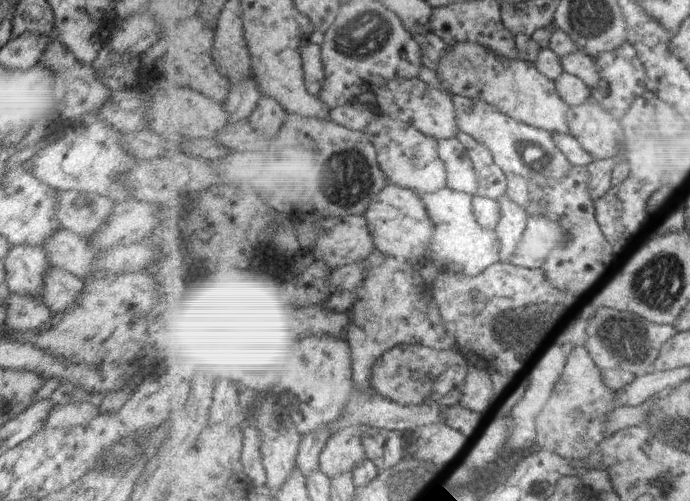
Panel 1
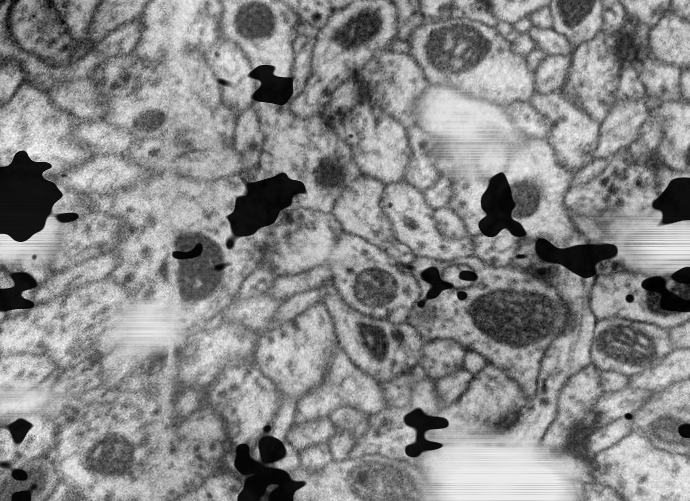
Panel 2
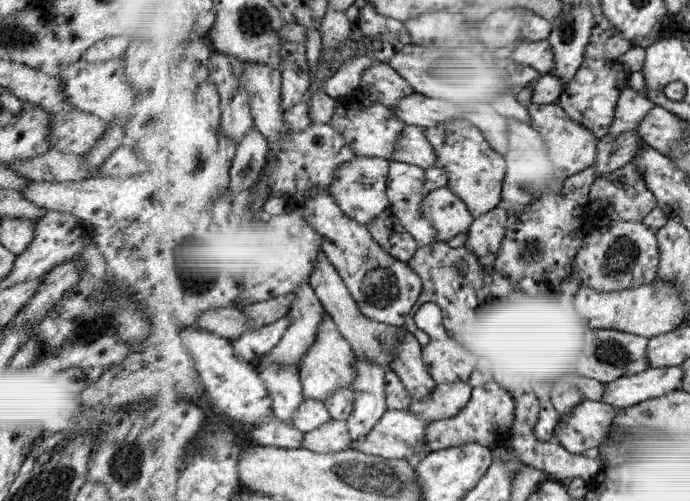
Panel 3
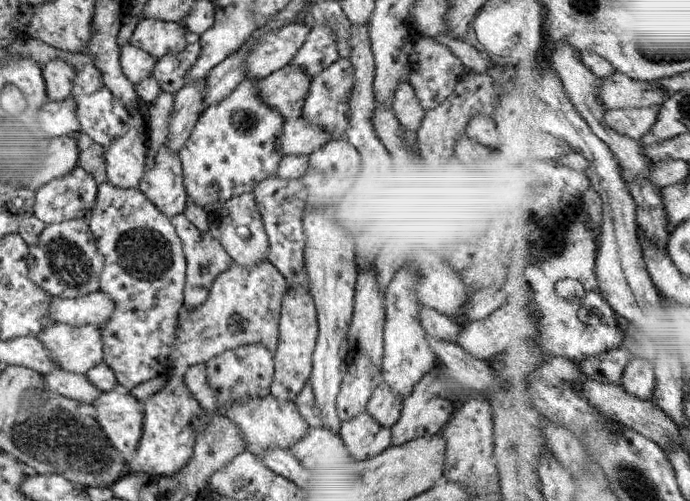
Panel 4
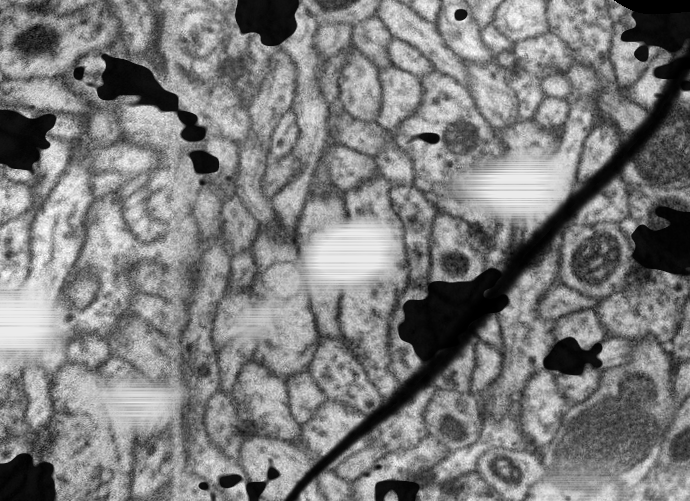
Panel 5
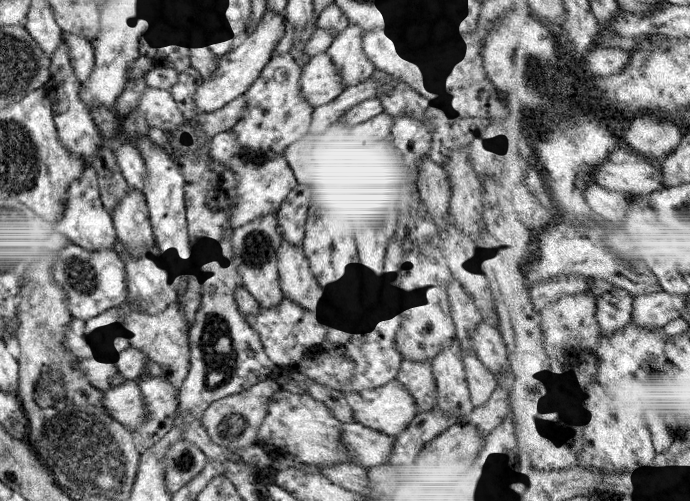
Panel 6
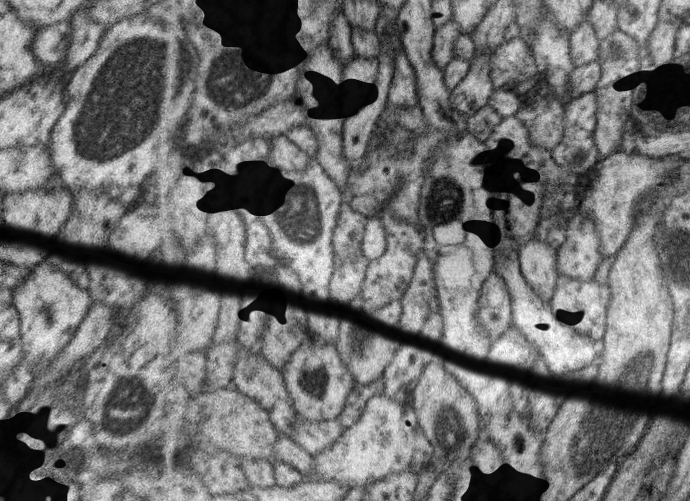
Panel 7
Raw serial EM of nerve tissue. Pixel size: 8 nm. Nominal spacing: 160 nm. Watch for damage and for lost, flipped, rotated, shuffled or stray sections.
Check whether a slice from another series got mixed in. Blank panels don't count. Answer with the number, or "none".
none

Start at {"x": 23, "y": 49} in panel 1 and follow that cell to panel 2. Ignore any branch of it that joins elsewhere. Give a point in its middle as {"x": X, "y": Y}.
{"x": 0, "y": 86}

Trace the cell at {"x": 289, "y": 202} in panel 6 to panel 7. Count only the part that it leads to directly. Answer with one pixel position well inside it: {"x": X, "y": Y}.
{"x": 376, "y": 244}

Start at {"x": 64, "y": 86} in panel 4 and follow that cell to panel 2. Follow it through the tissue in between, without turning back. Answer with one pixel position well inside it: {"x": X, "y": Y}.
{"x": 623, "y": 126}

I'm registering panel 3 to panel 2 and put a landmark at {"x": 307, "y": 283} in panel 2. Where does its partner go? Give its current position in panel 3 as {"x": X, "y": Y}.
{"x": 310, "y": 292}

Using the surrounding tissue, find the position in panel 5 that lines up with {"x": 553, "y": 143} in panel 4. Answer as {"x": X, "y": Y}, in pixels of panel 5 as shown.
{"x": 148, "y": 154}

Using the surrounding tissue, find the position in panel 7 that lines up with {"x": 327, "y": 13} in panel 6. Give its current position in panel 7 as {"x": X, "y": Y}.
{"x": 366, "y": 29}

